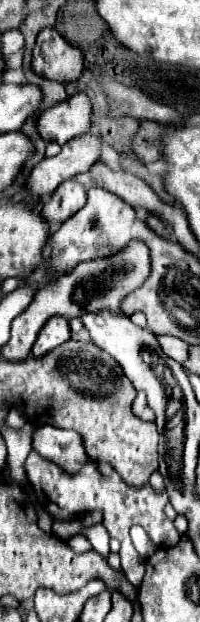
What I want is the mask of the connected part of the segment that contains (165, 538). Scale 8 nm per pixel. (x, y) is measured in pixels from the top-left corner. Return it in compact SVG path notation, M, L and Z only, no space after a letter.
M34 450L30 452L30 456L28 456L26 464L24 464L24 470L26 470L26 476L28 476L32 488L34 488L36 496L38 496L38 502L46 508L46 512L54 520L62 520L62 522L64 520L74 520L74 518L80 518L84 512L90 512L90 510L104 512L104 516L106 516L104 526L106 526L110 538L116 538L122 544L122 552L120 552L122 570L124 570L124 576L128 578L128 582L134 588L138 588L140 582L142 582L144 558L140 558L136 554L136 550L134 550L134 546L130 542L128 530L134 524L142 526L158 548L174 546L180 540L180 534L174 528L172 520L168 520L166 514L164 514L164 506L168 504L166 488L158 492L150 484L144 484L140 488L128 486L110 464L92 459L87 461L81 472L68 474L64 468L60 468L58 464L44 459L40 454L36 454Z

